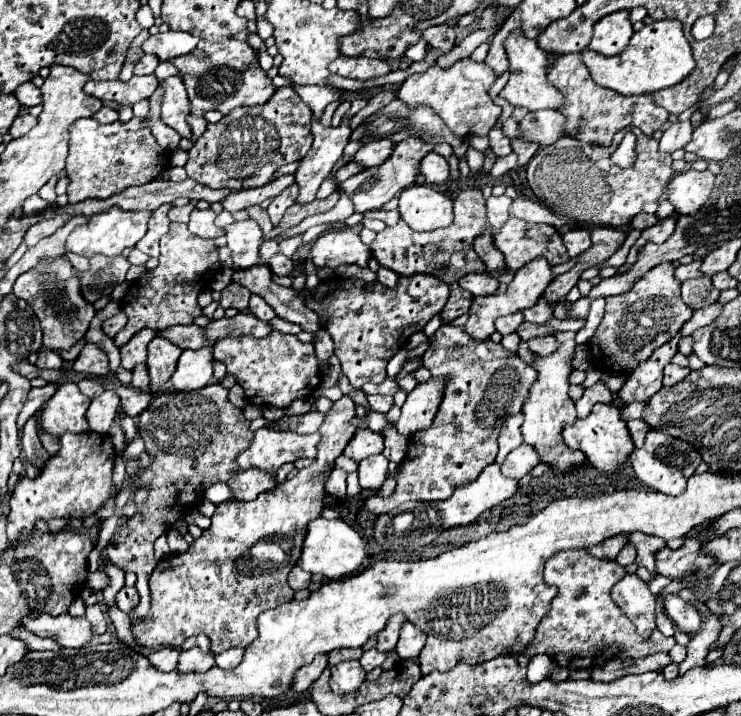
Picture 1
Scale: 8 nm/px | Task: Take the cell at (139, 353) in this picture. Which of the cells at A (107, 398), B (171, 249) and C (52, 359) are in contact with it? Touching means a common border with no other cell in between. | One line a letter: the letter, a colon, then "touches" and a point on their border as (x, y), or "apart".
A: apart
B: touches (138, 331)
C: apart

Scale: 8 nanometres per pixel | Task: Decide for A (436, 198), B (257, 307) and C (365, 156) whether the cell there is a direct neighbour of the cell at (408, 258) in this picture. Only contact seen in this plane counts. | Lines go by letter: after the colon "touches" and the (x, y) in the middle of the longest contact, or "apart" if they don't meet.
A: touches (432, 229)
B: apart
C: apart

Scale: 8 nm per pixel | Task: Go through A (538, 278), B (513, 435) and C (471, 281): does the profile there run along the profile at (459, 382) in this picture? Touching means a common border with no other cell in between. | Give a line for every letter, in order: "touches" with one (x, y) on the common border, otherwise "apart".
A: touches (473, 337)
B: touches (499, 432)
C: apart

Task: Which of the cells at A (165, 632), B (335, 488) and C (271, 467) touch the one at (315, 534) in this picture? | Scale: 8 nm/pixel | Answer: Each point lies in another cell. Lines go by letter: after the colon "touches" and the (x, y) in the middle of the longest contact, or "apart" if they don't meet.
A: touches (305, 536)
B: apart
C: apart

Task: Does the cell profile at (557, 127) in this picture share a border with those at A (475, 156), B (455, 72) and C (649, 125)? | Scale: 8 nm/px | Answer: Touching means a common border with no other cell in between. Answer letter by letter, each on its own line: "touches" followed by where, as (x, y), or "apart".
A: apart
B: apart
C: touches (566, 120)

